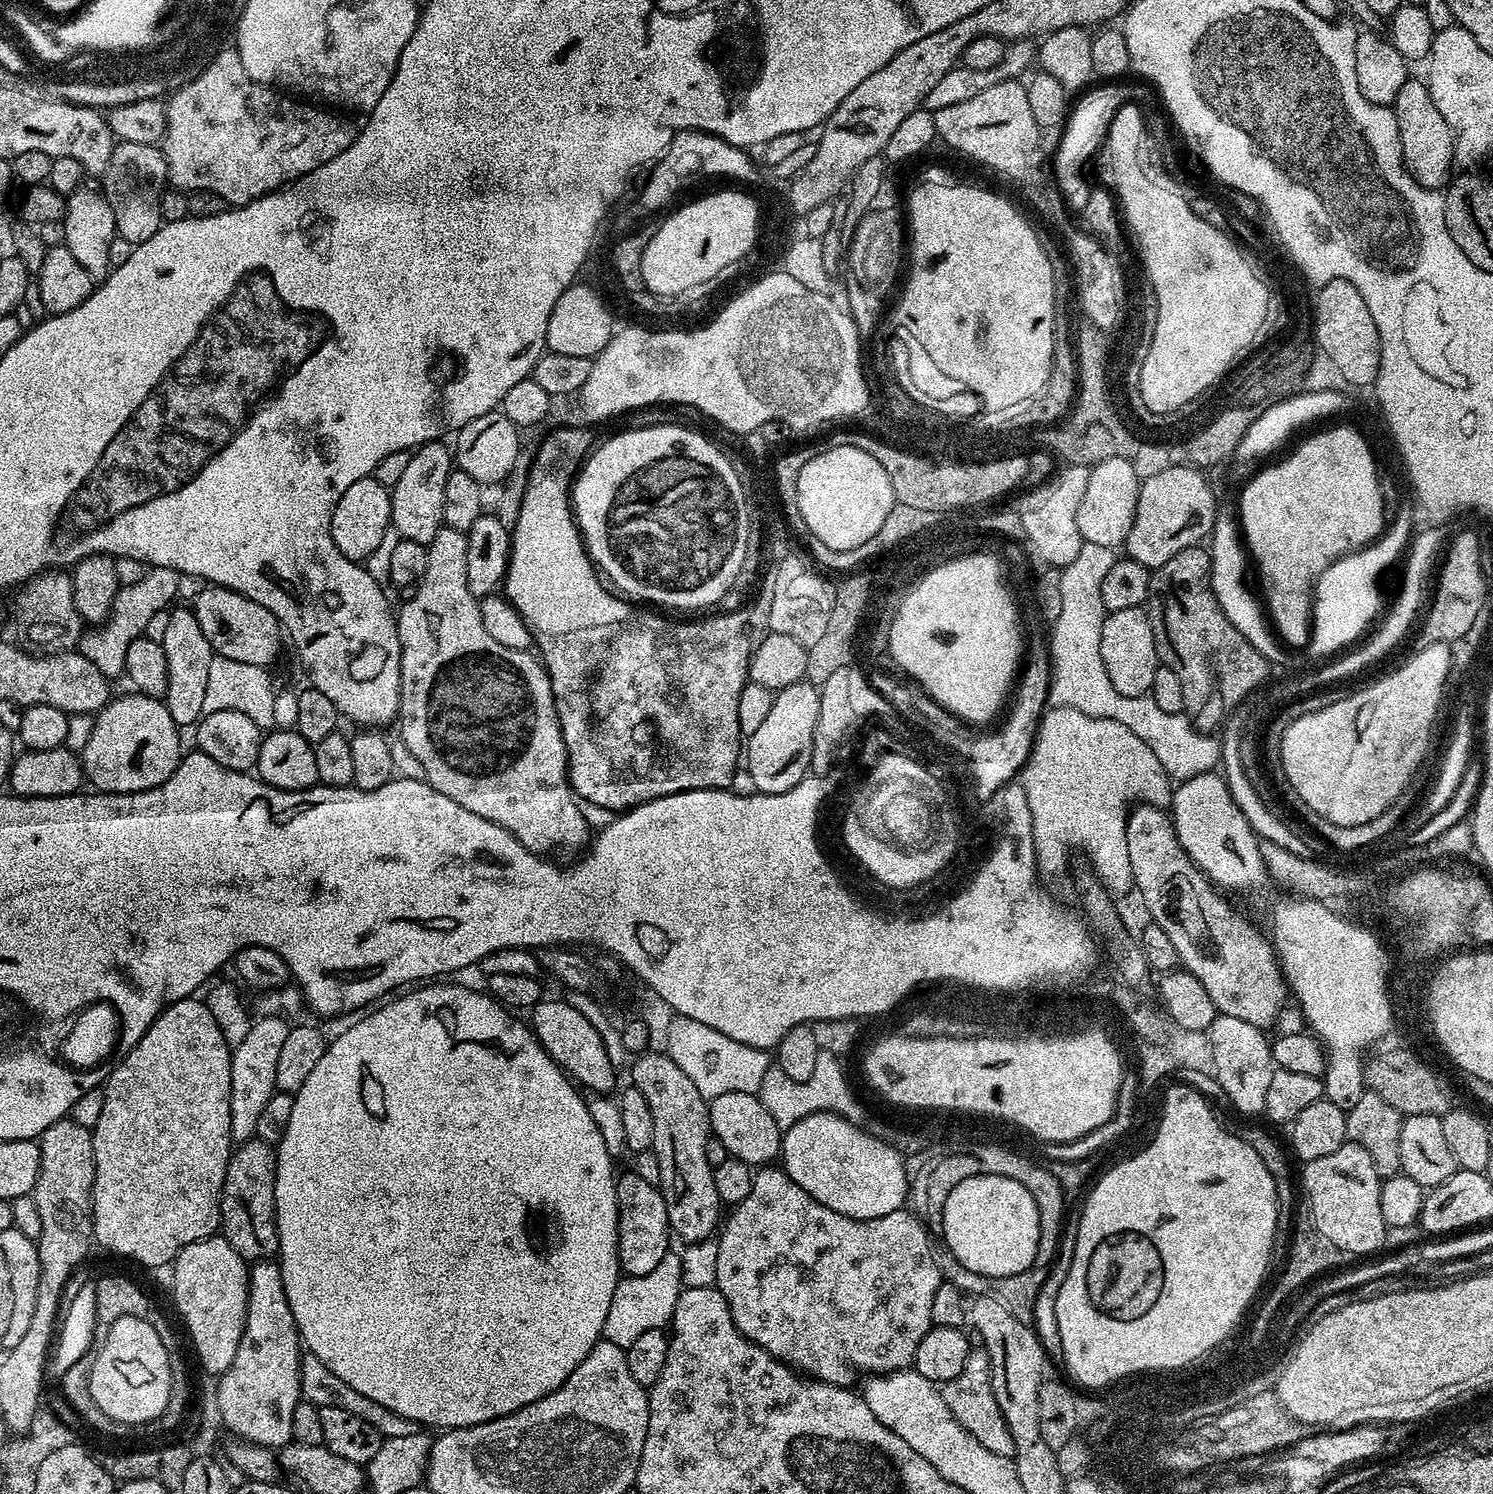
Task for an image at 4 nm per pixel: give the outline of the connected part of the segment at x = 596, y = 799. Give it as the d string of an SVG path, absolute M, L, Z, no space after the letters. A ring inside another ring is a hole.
M753 603L736 612L712 614L709 620L692 620L689 624L675 624L644 608L647 607L637 606L620 620L592 624L586 626L584 632L568 636L532 635L535 647L540 647L539 659L550 678L554 706L568 751L568 783L581 801L589 800L596 808L609 808L612 814L675 792L692 792L696 788L724 790L729 787L742 760L738 694L742 694L745 684L749 683L752 651L764 641L768 632L768 608L763 603ZM648 688L696 688L696 692L700 692L700 696L696 696L696 692L688 692L688 696L684 696L684 704L688 704L688 708L684 708L684 716L692 716L692 724L696 724L696 728L688 728L692 736L680 736L680 744L672 744L672 736L664 736L668 746L666 756L650 766L632 760L630 754L636 752L638 746L632 746L626 736L616 736L614 726L610 726L612 698L638 698L638 690Z

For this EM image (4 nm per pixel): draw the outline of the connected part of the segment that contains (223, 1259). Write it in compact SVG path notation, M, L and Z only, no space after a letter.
M223 1235L208 1236L204 1240L186 1246L177 1254L172 1271L172 1300L188 1327L188 1336L192 1339L192 1348L200 1359L200 1364L212 1375L219 1378L234 1362L234 1354L238 1354L238 1342L242 1338L242 1330L246 1322L248 1309L248 1269L249 1265L230 1246Z

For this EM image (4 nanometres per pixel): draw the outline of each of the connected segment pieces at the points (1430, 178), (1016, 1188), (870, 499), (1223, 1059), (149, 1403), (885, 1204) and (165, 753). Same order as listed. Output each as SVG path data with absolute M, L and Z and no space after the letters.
M1410 78L1402 90L1398 90L1394 115L1398 118L1398 138L1402 142L1402 158L1409 176L1427 188L1443 189L1454 172L1455 142L1450 126L1442 118L1423 79Z
M978 1174L974 1178L966 1178L950 1190L950 1198L946 1198L944 1212L940 1218L943 1247L953 1252L954 1257L962 1262L962 1266L976 1274L1002 1276L1018 1274L1036 1264L1036 1251L1040 1237L1038 1222L1038 1206L1034 1206L1034 1198L1030 1198L1030 1190L1022 1186L1022 1182L1014 1182L1014 1178L1006 1178L998 1174Z
M837 444L828 446L825 452L817 451L816 456L802 466L802 474L798 474L796 505L798 510L802 510L802 522L806 522L810 534L814 534L814 538L821 540L830 550L850 551L869 541L881 530L896 501L890 478L886 478L886 470L882 470L880 460L870 458L866 450L858 450L854 446Z
M1216 1015L1210 1022L1207 1035L1215 1053L1217 1072L1220 1077L1214 1081L1216 1088L1224 1091L1224 1096L1240 1112L1252 1116L1264 1112L1266 1106L1266 1090L1270 1090L1270 1078L1274 1071L1272 1063L1272 1046L1265 1029L1254 1026L1250 1022L1242 1022L1242 1018Z
M118 1318L114 1326L110 1326L106 1346L102 1354L98 1355L98 1362L94 1362L93 1374L90 1376L90 1394L94 1394L94 1402L102 1414L114 1418L118 1422L128 1423L133 1426L145 1426L158 1418L170 1402L172 1383L172 1364L168 1361L168 1348L160 1337L157 1325L151 1320L142 1318Z
M815 1112L787 1128L780 1156L784 1173L810 1198L855 1220L899 1212L908 1199L910 1172L904 1169L901 1154L836 1112Z
M129 691L129 696L109 699L108 705L94 716L94 730L86 742L83 752L79 753L87 783L97 792L145 792L151 788L160 788L170 774L180 765L181 729L170 718L170 710L163 700L143 696L141 692Z

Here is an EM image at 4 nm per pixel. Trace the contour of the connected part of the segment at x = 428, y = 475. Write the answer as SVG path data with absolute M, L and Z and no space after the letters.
M429 442L412 452L402 478L392 487L392 523L401 537L427 546L442 527L442 502L446 498L446 478L454 471L454 452L444 442Z

